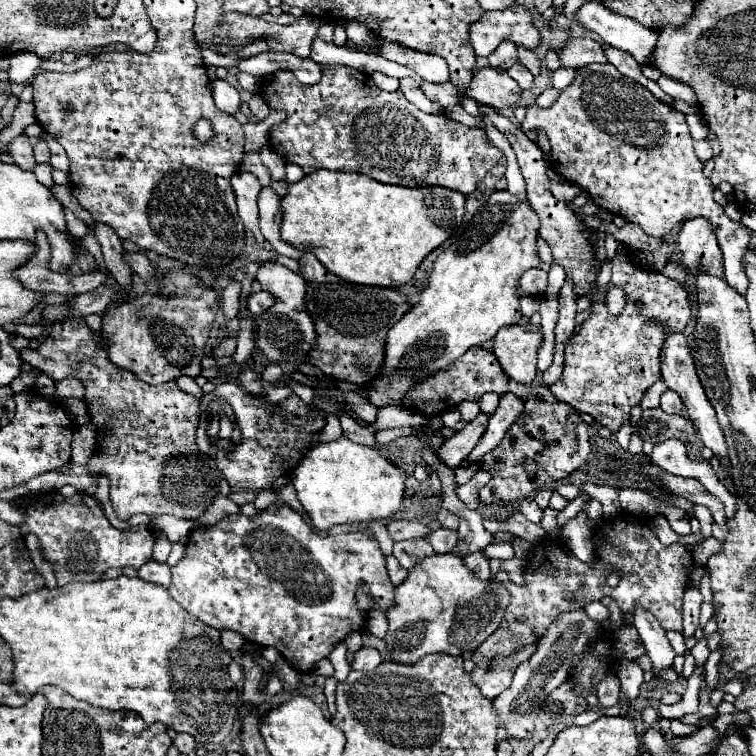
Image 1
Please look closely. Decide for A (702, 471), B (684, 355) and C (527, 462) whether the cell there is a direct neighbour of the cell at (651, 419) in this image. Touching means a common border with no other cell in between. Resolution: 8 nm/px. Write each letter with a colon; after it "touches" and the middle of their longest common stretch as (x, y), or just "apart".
A: touches (670, 438)
B: touches (692, 425)
C: apart

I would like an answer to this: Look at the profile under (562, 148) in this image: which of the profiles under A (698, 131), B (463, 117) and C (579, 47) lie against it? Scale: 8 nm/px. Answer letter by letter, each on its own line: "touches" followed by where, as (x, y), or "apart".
A: touches (688, 128)
B: apart
C: touches (593, 63)

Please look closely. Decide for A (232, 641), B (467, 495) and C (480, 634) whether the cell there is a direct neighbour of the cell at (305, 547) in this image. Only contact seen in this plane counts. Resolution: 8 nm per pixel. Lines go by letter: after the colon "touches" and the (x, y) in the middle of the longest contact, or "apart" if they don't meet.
A: touches (235, 631)
B: apart
C: touches (394, 600)

